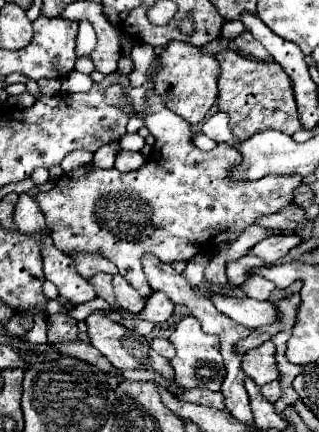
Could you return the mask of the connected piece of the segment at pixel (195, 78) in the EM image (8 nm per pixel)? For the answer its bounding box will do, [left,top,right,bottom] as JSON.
[152,41,220,125]

